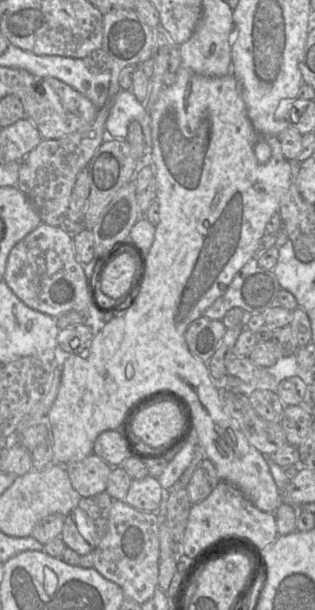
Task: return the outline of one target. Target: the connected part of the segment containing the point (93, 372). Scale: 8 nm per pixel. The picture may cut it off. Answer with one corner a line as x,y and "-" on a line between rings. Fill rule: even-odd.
181,66
176,72
175,82
161,93
158,101
152,108
150,115
152,141
150,148
150,165
157,183
156,200
159,203
160,221
155,226
154,242
150,250
145,252
142,257
142,276
130,305
122,311
119,316
110,320
104,328
94,336
90,347
85,353
61,356
59,364
62,369
62,379
56,400
46,416
46,422
49,425
52,434
54,463
67,465
83,460
93,454
96,438
104,431
116,430
122,421
126,409
134,401
147,393
163,389
171,393
184,405
189,425
188,438
191,440
192,437
194,437
197,443
203,448
206,458
211,460
214,464
221,481
230,483
238,488
258,509
273,513
282,504
282,491
271,475
268,458
248,442
241,431
239,424
224,410
219,397
220,390
211,380
207,362
194,357
190,353
185,334
189,325
203,316
207,308
224,294
234,276
251,258
254,257
254,252
259,241
266,234
265,229
267,223
274,214
278,213
282,197
294,182
295,164
288,161
283,156
280,142
276,136
266,136
262,138
255,130
247,114
241,87
233,73
222,77
209,77
198,74
190,68
-
261,139
264,139
271,148
271,157
266,163
260,163
254,153
254,146

